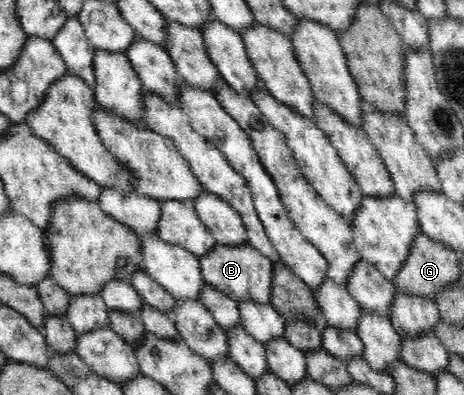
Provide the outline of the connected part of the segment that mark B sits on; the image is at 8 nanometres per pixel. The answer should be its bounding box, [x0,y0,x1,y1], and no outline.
[198,242,273,303]

